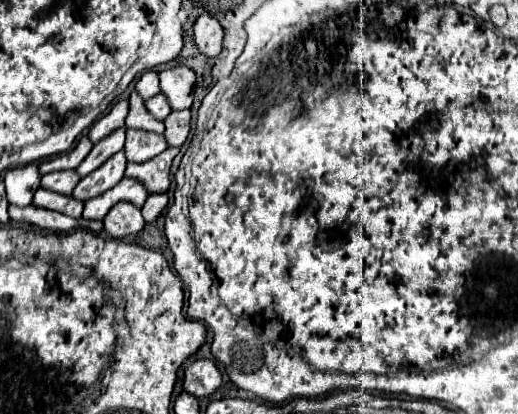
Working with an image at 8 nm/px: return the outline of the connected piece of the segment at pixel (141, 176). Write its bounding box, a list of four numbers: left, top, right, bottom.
[126,147,178,193]

